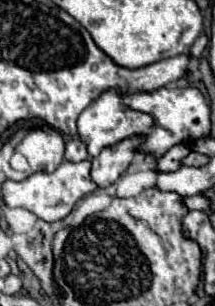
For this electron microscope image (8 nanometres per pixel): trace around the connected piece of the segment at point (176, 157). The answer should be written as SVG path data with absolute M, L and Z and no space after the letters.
M175 144L175 146L171 146L171 148L163 154L163 158L159 158L157 170L159 170L159 172L173 172L173 170L177 170L177 168L181 166L181 158L187 156L189 150L191 150L191 148L189 148L187 144Z

